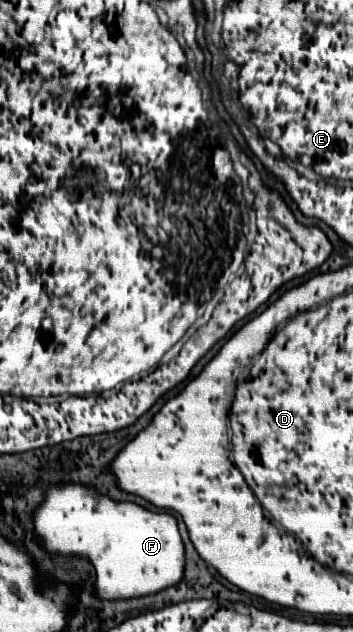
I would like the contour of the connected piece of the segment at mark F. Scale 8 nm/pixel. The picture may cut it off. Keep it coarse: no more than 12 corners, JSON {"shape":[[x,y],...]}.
{"shape":[[48,487],[34,531],[102,599],[182,579],[172,515]]}

